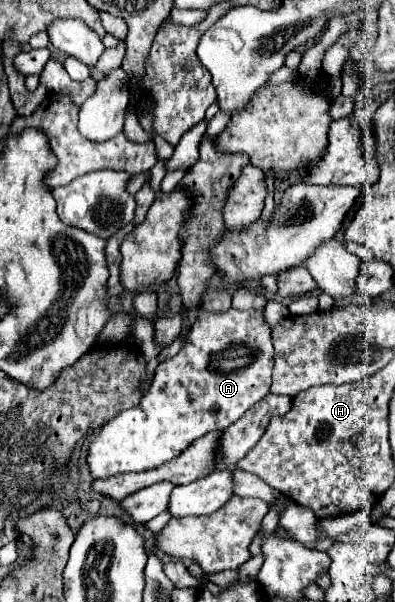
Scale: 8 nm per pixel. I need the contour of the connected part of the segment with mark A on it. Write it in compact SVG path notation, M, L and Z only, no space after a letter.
M230 307L224 313L210 313L200 309L196 321L184 337L184 345L178 355L156 367L154 381L148 393L142 397L140 405L118 413L92 439L88 449L88 465L94 479L126 471L156 469L162 463L178 457L184 449L188 449L188 445L192 445L192 441L204 437L206 433L224 431L228 425L238 421L254 403L270 393L272 365L274 347L270 339L270 325L266 323L262 309L236 311Z

